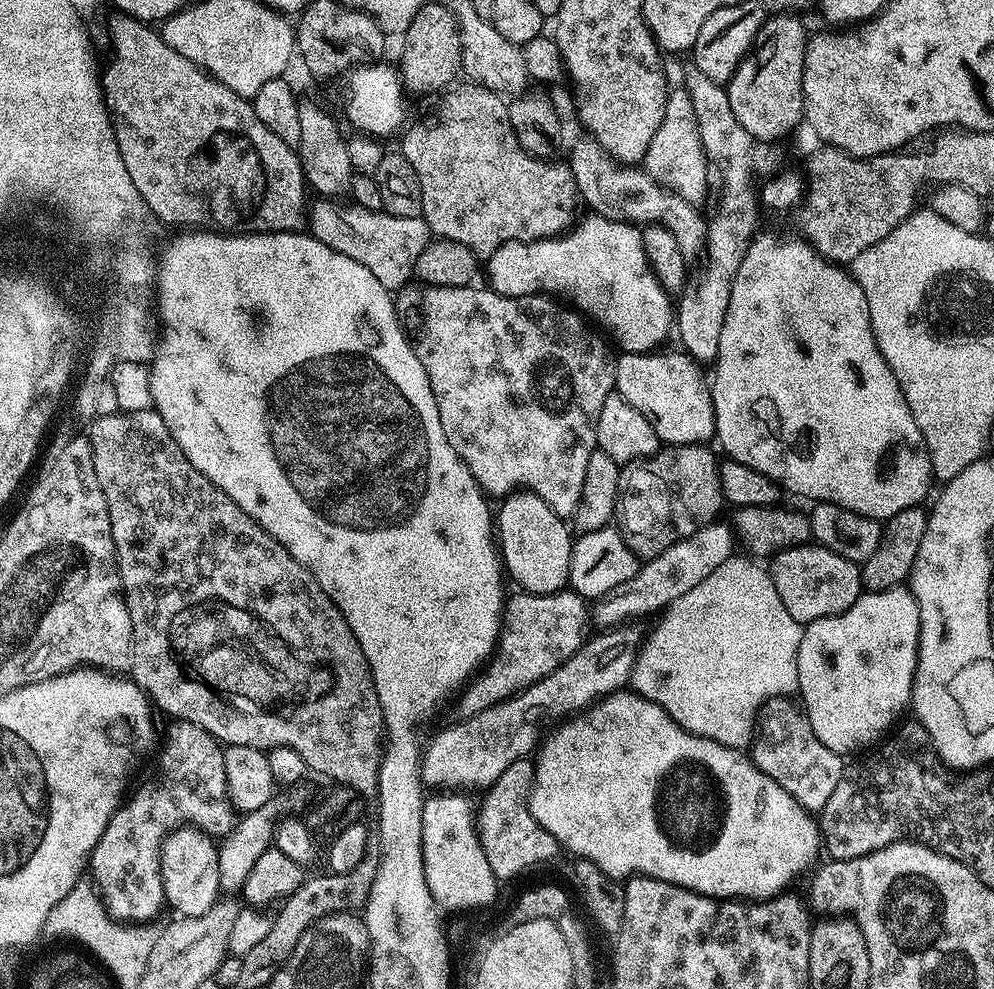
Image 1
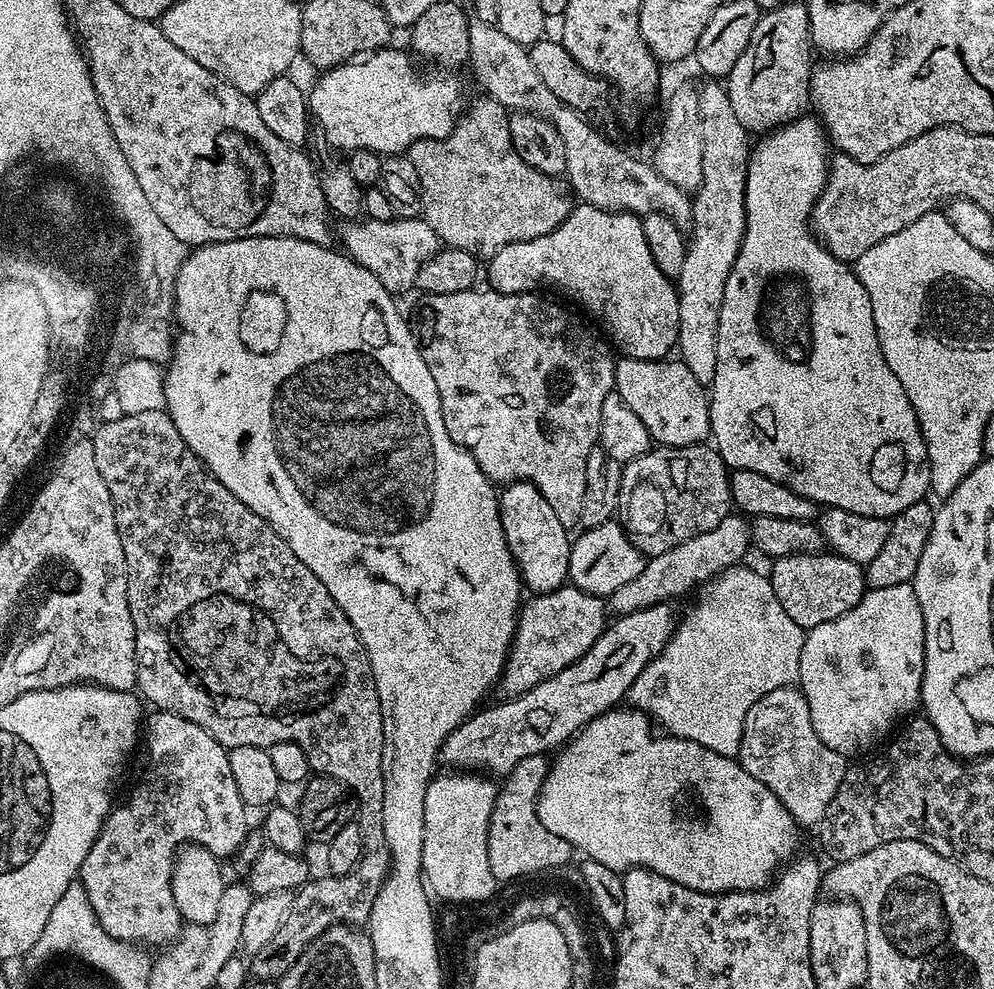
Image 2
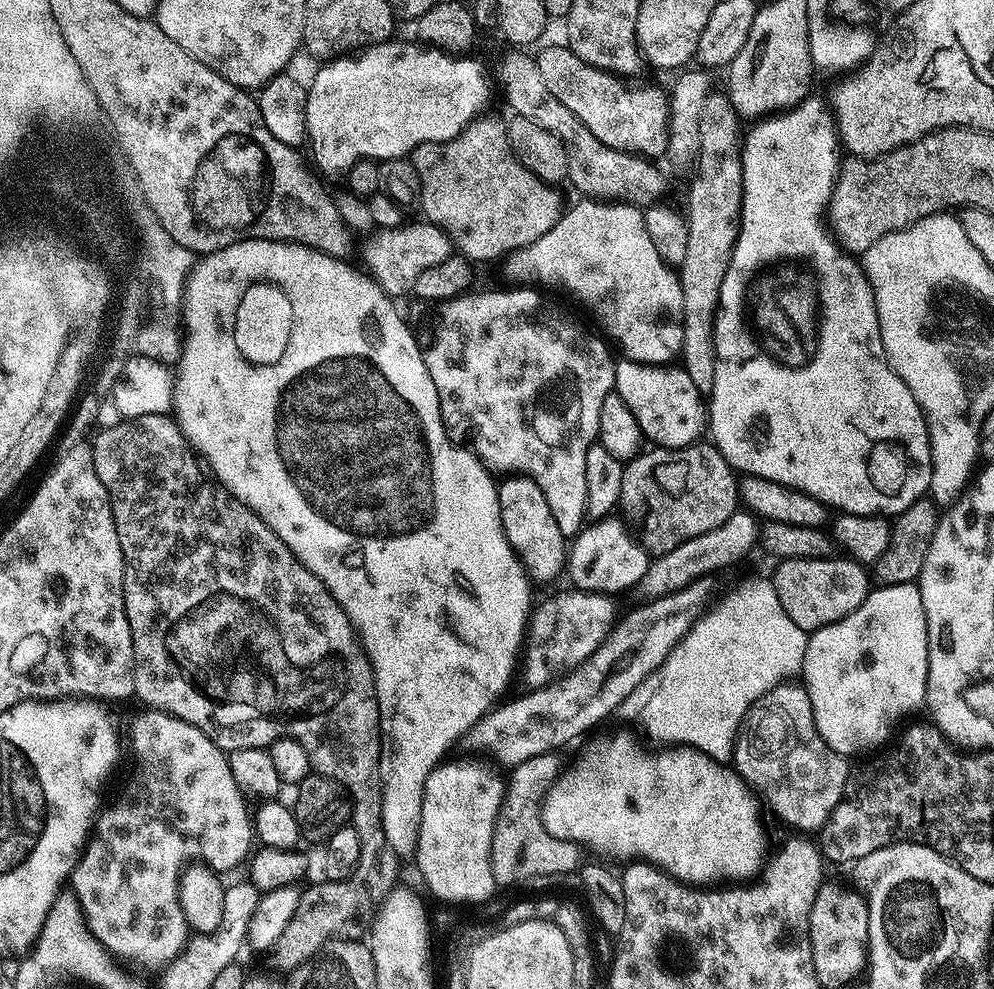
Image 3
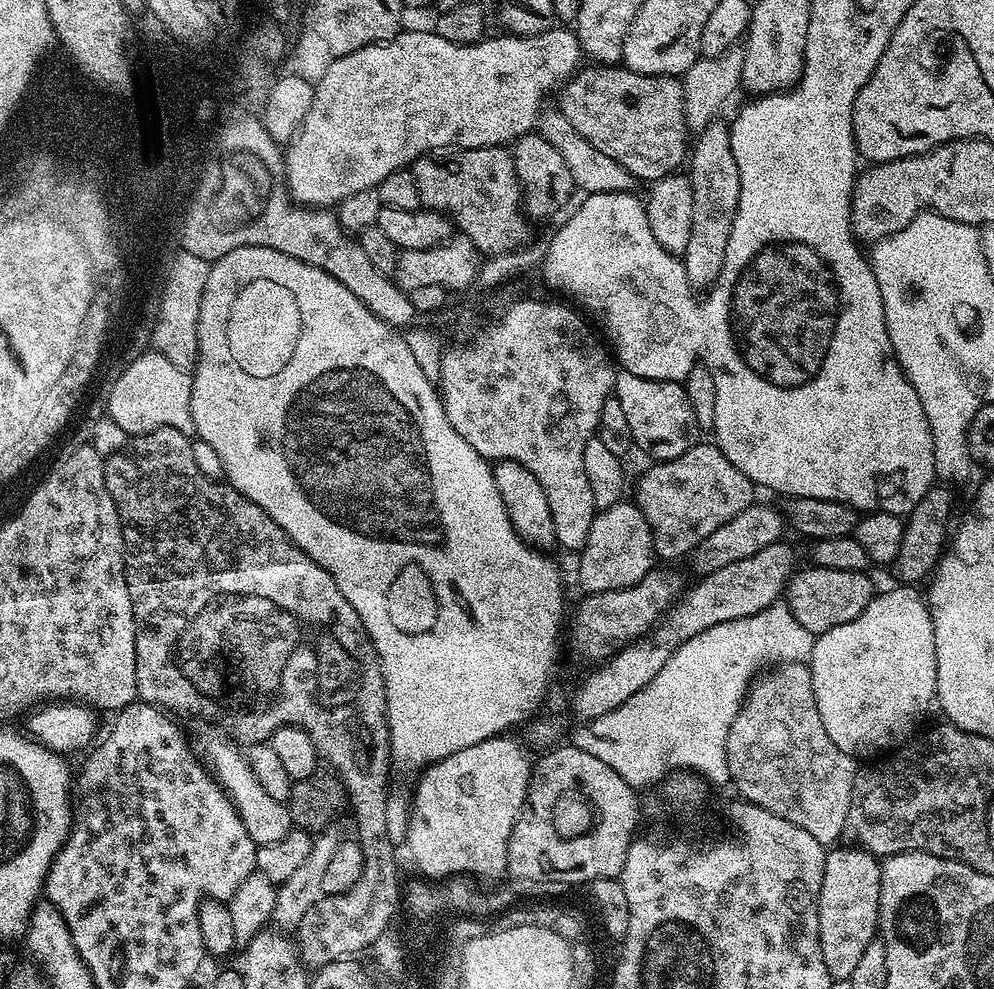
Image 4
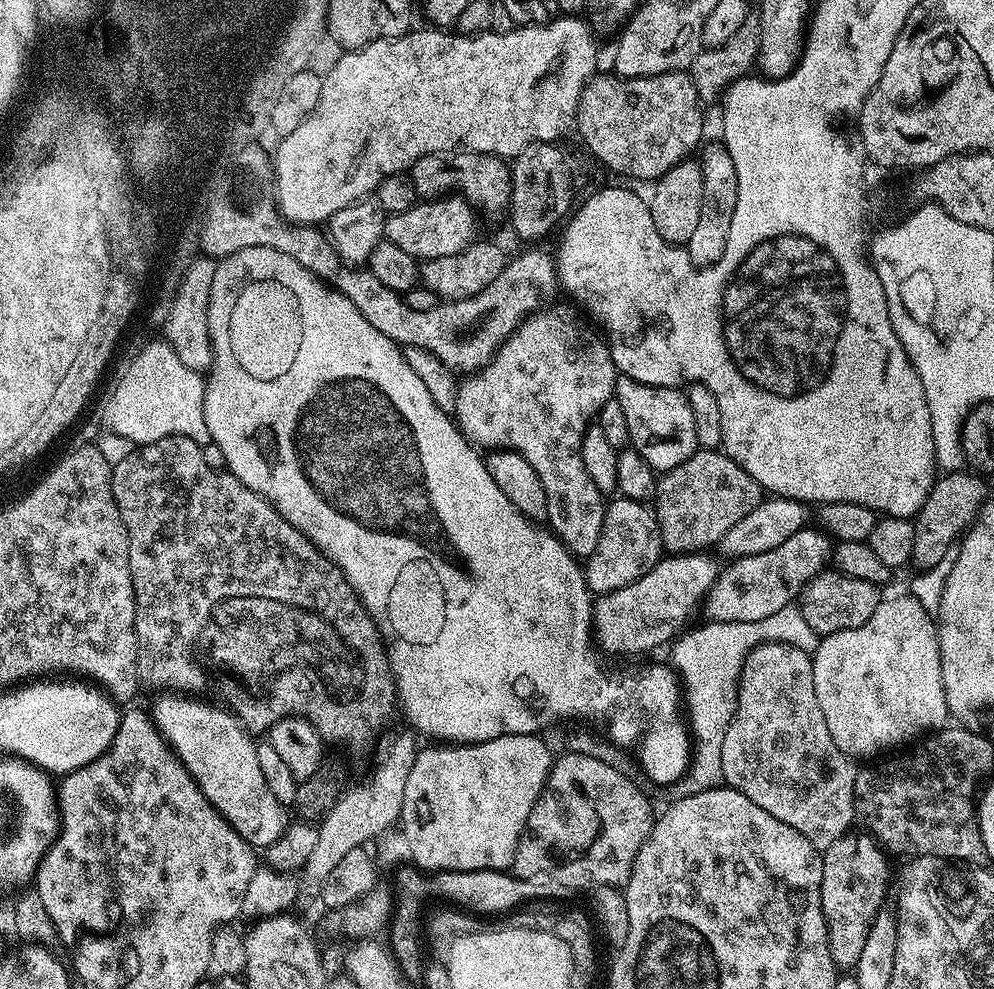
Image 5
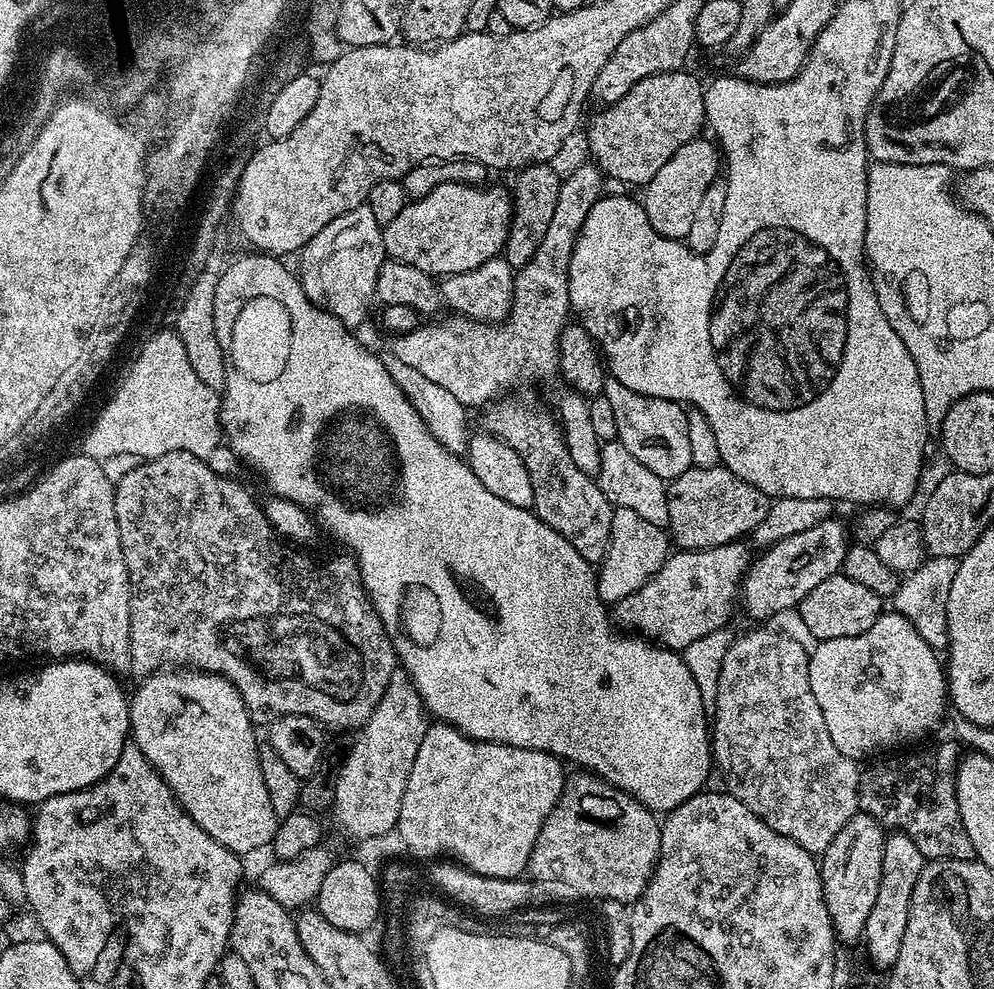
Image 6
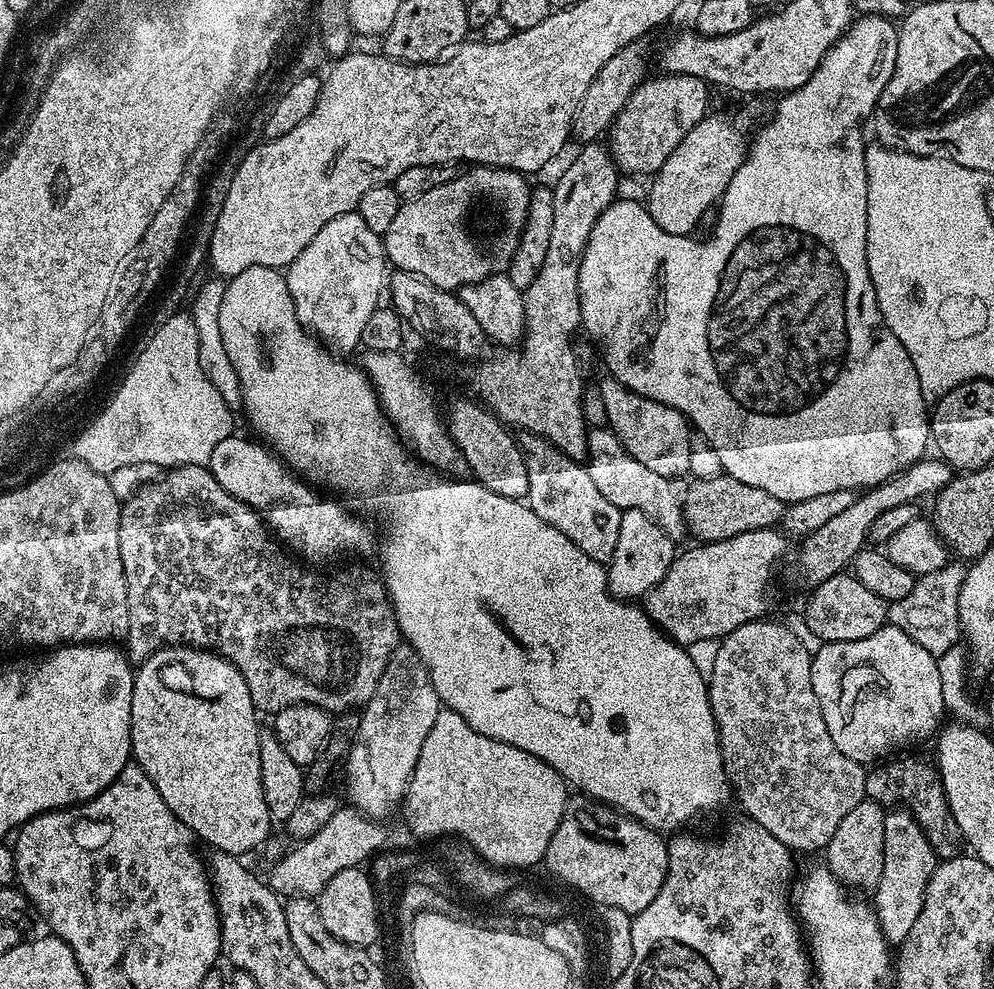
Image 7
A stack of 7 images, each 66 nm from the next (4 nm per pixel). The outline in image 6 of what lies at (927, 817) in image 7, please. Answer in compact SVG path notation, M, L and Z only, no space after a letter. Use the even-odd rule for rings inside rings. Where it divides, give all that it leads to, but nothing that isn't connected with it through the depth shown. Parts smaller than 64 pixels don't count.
M936 744L921 752L896 755L900 754L877 759L872 762L877 764L869 763L861 771L859 811L869 812L885 829L905 832L928 860L973 859L976 850L962 826L956 797L956 769L962 752L952 744Z

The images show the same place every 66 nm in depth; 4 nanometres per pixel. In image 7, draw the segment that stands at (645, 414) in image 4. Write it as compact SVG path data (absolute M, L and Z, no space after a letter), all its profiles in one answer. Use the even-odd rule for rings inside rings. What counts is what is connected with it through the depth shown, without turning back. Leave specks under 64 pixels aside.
M605 375L604 381L599 381L598 387L602 390L602 403L606 406L607 427L626 446L626 450L642 466L654 470L654 474L662 474L669 478L688 476L690 466L690 438L693 429L688 419L678 410L666 406L662 402L654 402L642 394L632 392L622 382L613 376Z

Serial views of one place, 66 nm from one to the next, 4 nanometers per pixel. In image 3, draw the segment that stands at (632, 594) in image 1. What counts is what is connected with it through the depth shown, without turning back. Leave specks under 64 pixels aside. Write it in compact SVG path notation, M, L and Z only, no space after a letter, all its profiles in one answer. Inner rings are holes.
M737 510L718 526L718 530L710 530L706 534L698 534L698 538L690 538L682 542L682 546L674 546L666 554L655 557L649 563L646 574L641 578L639 587L644 588L645 597L655 598L665 596L671 592L682 590L690 586L703 576L716 576L723 568L744 560L752 552L752 547L757 547L762 536L762 524L756 516L747 510Z

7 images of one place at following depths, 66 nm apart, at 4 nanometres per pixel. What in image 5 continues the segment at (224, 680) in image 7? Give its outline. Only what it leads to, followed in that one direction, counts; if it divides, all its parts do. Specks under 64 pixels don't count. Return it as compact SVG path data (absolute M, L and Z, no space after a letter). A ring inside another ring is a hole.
M160 694L157 696L160 697L152 704L152 716L150 712L151 727L159 733L163 743L174 753L183 771L190 777L191 783L200 789L201 797L219 813L223 823L230 825L232 831L249 848L253 850L268 848L270 842L275 842L278 834L284 832L285 809L276 801L274 794L270 794L266 786L266 778L262 778L262 770L258 767L258 754L256 753L257 741L253 739L248 729L232 715L231 711L219 703L216 703L217 705L207 704L204 701L207 699L193 698L188 694Z

